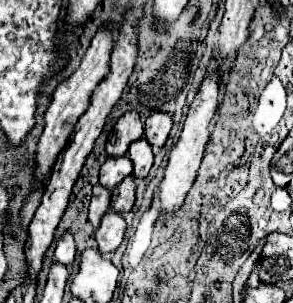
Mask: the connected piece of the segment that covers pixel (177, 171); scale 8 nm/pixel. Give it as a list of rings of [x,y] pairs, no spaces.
[[[211,70],[207,74],[207,78],[203,80],[203,84],[201,84],[201,88],[197,92],[195,102],[189,108],[189,114],[185,118],[185,126],[181,130],[181,136],[179,136],[177,144],[171,148],[169,162],[165,166],[165,176],[163,176],[159,188],[153,194],[153,198],[159,200],[159,214],[177,212],[179,206],[183,206],[183,200],[185,200],[189,188],[193,186],[195,176],[197,176],[197,170],[199,170],[199,164],[203,160],[203,148],[205,148],[205,144],[209,140],[211,120],[213,120],[215,110],[219,106],[219,94],[221,94],[221,90],[219,90],[219,74],[215,70]]]

